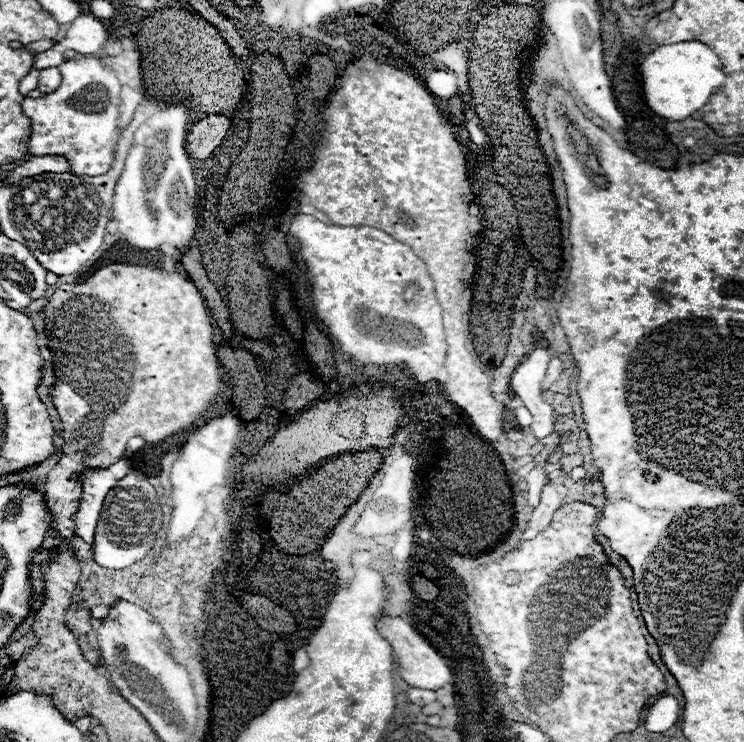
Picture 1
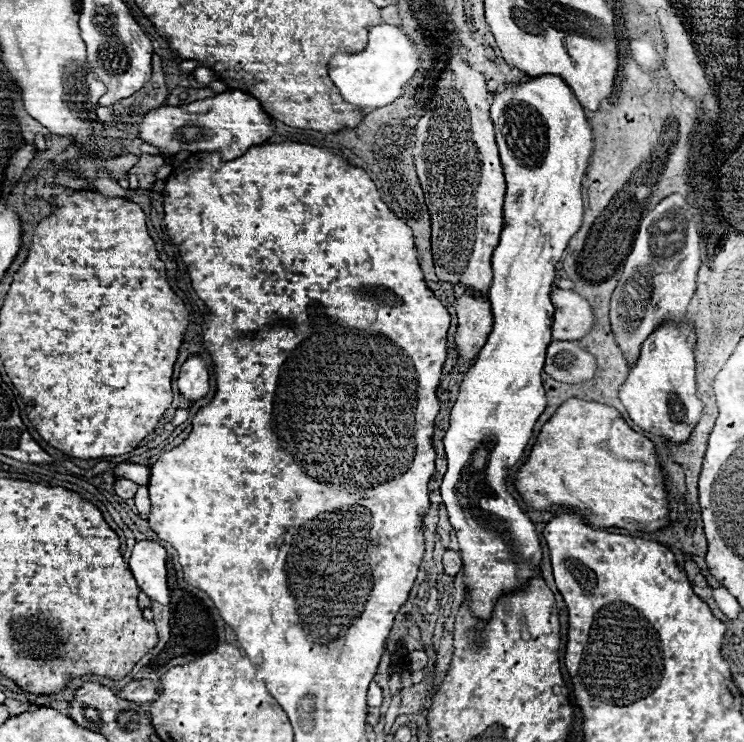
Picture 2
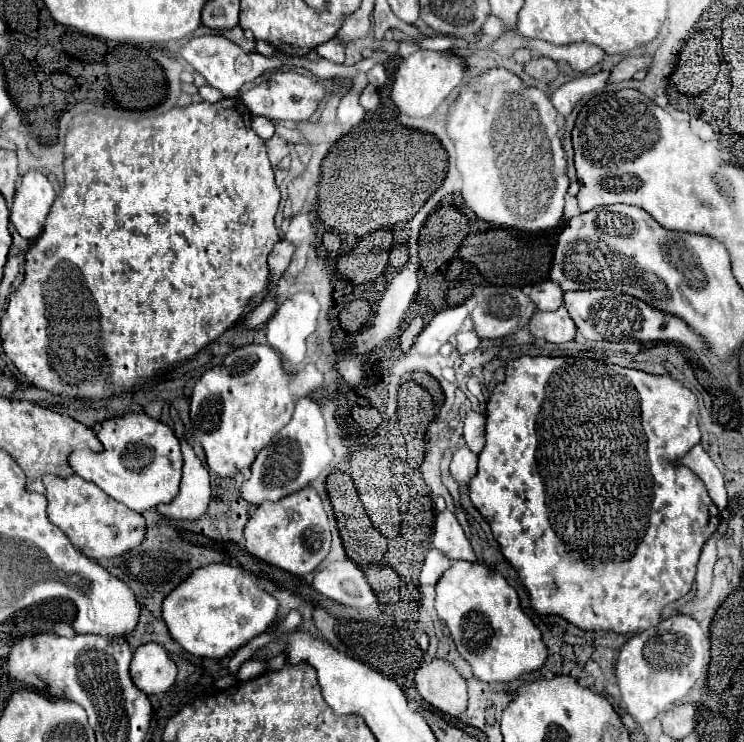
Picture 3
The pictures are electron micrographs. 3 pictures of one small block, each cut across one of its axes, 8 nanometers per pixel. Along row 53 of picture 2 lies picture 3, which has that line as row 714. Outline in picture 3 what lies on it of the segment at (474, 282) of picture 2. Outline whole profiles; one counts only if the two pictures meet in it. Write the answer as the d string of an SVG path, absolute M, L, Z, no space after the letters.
M430 660L416 672L418 694L434 708L458 718L468 704L466 680L446 660Z

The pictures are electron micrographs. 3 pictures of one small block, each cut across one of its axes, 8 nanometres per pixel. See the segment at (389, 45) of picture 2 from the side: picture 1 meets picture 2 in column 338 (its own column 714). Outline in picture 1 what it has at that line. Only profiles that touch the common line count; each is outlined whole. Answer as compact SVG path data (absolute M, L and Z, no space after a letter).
M696 40L658 46L640 62L640 76L650 110L666 120L684 120L696 110L702 110L726 78L720 58Z

